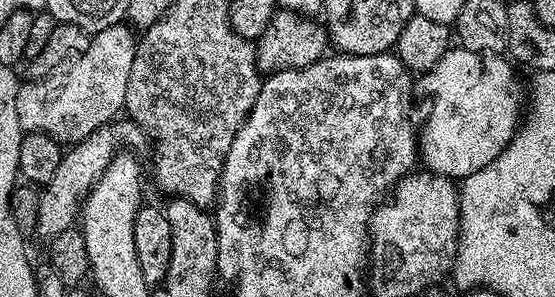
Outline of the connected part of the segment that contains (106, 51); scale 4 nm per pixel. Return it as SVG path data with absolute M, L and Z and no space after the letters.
M127 23L115 24L104 32L95 33L89 39L86 51L71 61L66 71L57 70L40 80L29 79L28 84L21 83L16 99L20 127L25 133L41 132L61 142L75 142L86 139L91 132L98 130L103 124L113 123L121 115L124 107L126 82L130 82L130 66L136 57L137 43L137 33Z

